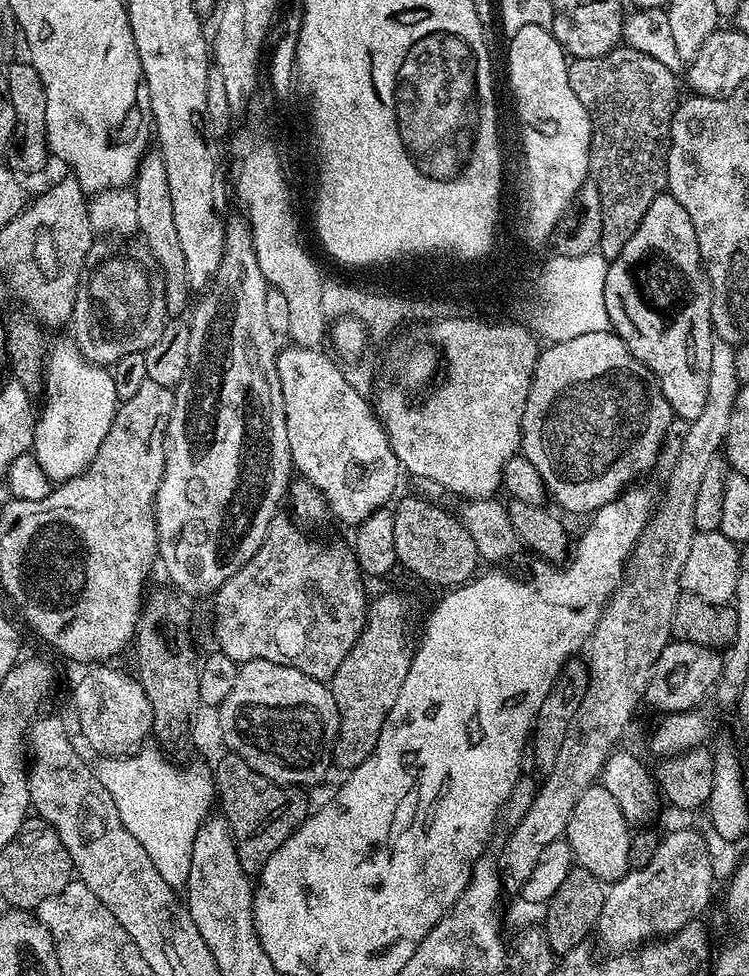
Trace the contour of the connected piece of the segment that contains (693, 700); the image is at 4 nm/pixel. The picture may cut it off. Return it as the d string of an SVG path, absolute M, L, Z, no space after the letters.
M673 639L669 642L662 654L652 667L648 685L644 691L643 703L657 708L660 714L670 712L686 712L697 707L696 704L704 695L715 689L716 681L722 674L723 655L714 648L700 648L696 644L684 640Z

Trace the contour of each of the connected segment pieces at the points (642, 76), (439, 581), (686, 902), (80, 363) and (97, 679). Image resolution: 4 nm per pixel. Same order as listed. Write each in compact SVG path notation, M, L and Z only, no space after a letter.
M617 46L598 58L575 58L568 65L570 87L578 94L578 102L586 106L592 123L590 138L591 179L602 198L602 238L598 249L605 260L618 258L622 246L630 242L630 234L638 230L650 202L668 186L668 145L672 139L672 119L676 113L677 73L671 72L662 62L627 46Z
M416 496L405 500L397 499L396 508L391 509L394 522L394 550L399 567L413 572L420 580L433 584L439 590L451 590L468 583L477 575L476 564L481 563L474 538L466 534L459 519L448 512L443 512L434 504L427 504Z
M688 826L668 833L665 840L663 837L657 843L654 858L646 866L631 869L604 893L602 914L595 931L600 932L601 942L613 948L613 953L635 950L645 942L667 938L700 918L708 908L714 879L705 839L700 832L691 832Z
M60 340L46 352L43 400L44 405L38 408L36 429L32 432L32 455L49 481L63 482L82 475L92 464L94 454L98 454L102 438L110 434L110 426L116 417L118 401L111 371L91 364L77 350L75 340Z
M110 664L93 665L74 686L72 702L83 738L104 758L119 758L141 747L140 742L151 735L153 710L140 682Z

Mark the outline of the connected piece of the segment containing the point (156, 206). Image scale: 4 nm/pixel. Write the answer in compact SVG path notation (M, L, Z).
M159 150L144 153L137 166L134 179L134 191L138 198L138 232L144 235L144 244L148 252L157 260L164 282L164 307L169 313L180 314L190 304L188 295L188 275L184 269L182 245L178 243L178 229L174 226L174 206L170 202L170 182L166 182L166 162L162 162Z

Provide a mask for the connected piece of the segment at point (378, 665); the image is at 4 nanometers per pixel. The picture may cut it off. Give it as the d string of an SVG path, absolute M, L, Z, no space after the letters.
M384 592L368 605L368 617L358 642L342 658L342 666L333 674L330 687L338 706L338 734L332 747L332 762L338 769L362 766L382 734L382 726L390 714L390 706L406 682L410 670L410 644L404 631L408 628L408 604L396 592Z

